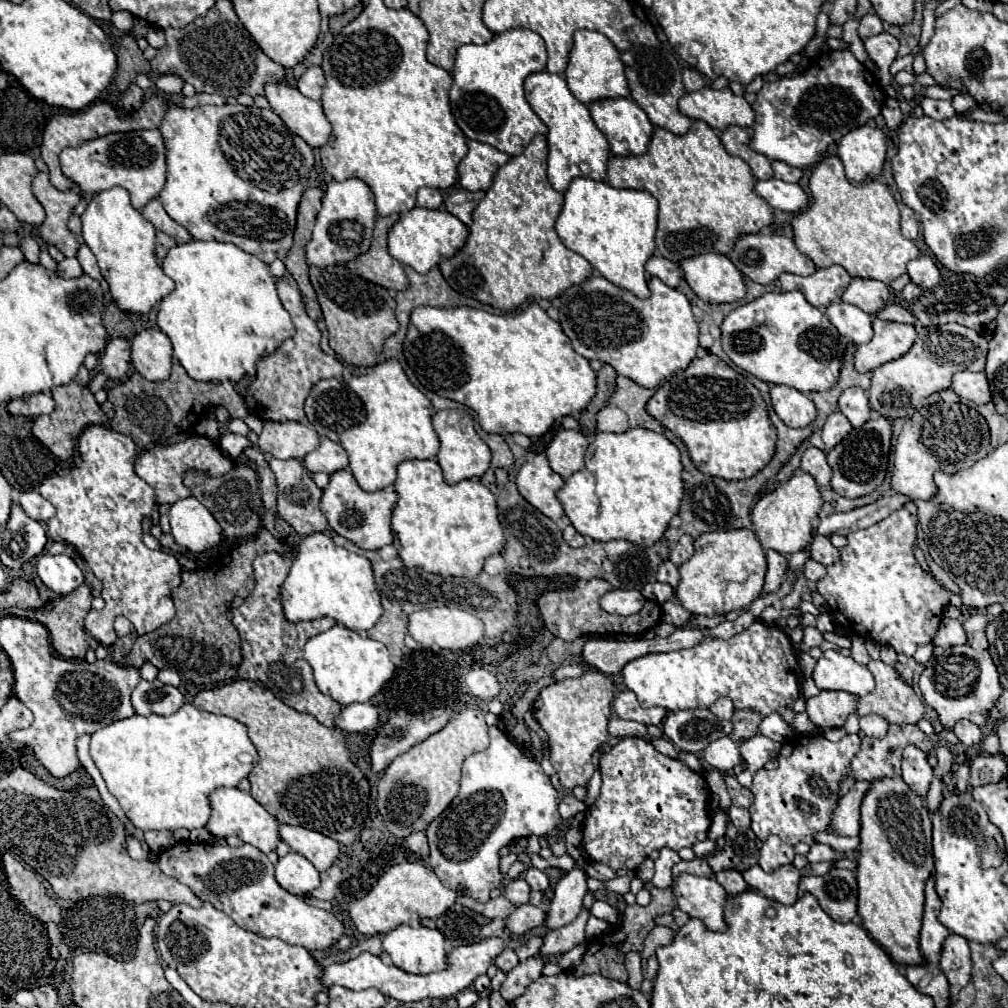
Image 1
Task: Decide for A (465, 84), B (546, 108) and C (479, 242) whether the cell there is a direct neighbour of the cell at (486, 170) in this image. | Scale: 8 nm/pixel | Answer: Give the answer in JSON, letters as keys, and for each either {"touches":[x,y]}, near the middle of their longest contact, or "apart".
{"A":{"touches":[490,145]},"B":"apart","C":{"touches":[495,172]}}

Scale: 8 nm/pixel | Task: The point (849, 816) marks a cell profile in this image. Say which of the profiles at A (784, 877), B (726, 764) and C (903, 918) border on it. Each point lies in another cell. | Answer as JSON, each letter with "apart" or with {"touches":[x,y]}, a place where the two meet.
{"A":"apart","B":"apart","C":{"touches":[859,808]}}

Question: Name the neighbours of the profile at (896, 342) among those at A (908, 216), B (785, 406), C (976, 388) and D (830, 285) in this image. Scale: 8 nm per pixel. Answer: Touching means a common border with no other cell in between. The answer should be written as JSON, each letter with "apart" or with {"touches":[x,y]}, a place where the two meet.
{"A":"apart","B":"apart","C":"apart","D":"apart"}

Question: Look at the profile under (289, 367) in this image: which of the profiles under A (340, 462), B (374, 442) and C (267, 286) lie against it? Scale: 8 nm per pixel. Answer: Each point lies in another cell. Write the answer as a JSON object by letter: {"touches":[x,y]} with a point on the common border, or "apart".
{"A":"apart","B":{"touches":[312,387]},"C":{"touches":[291,321]}}

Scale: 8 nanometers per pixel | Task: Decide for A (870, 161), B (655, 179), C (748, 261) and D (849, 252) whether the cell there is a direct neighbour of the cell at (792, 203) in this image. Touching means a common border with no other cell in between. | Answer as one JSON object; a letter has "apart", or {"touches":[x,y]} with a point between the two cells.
{"A":"apart","B":{"touches":[762,197]},"C":"apart","D":{"touches":[803,208]}}

